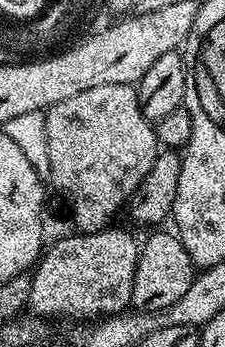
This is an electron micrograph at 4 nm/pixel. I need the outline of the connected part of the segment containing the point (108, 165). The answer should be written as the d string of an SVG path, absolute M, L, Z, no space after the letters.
M131 83L94 85L94 89L58 101L43 116L50 148L47 178L68 198L77 232L102 231L109 226L119 211L121 214L126 196L154 165L158 154L156 128L142 117L136 92Z

